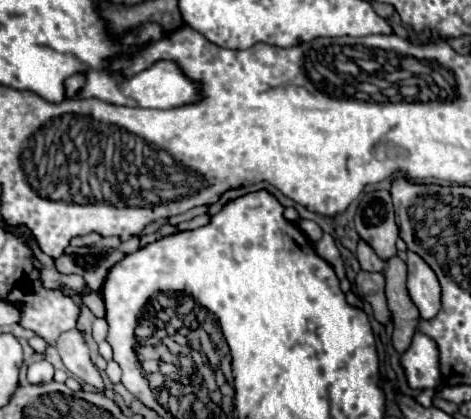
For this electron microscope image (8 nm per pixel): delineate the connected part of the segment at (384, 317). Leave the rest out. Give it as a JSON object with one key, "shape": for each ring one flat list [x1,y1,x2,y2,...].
{"shape":[[360,270,360,274,356,276,356,286,358,286,358,294,372,304,376,320,382,326,386,326,390,322,390,310,384,296,384,276,380,272]]}

